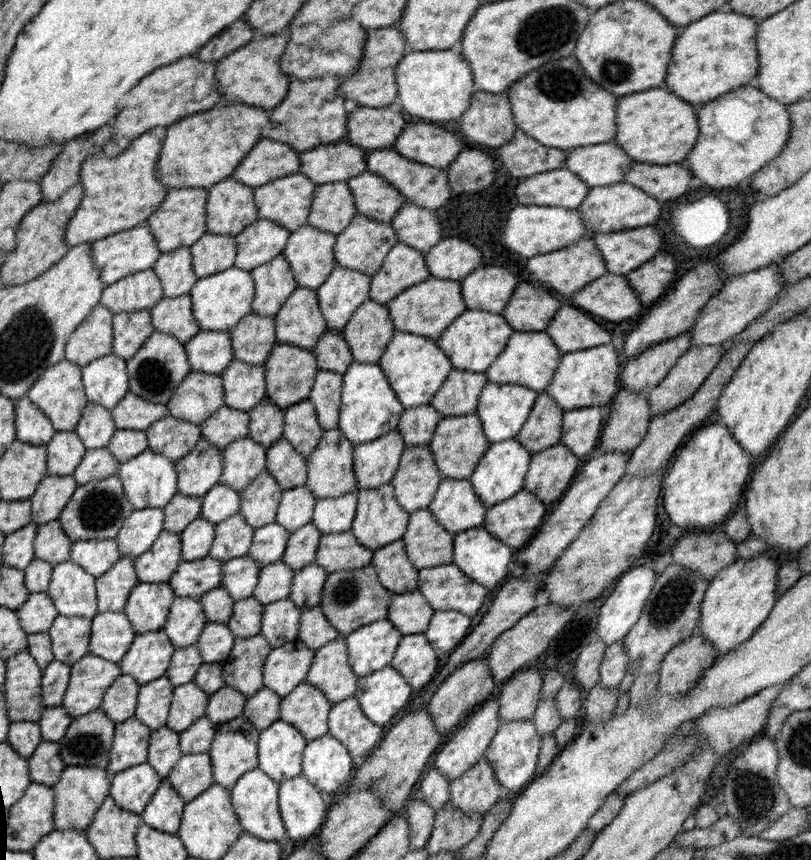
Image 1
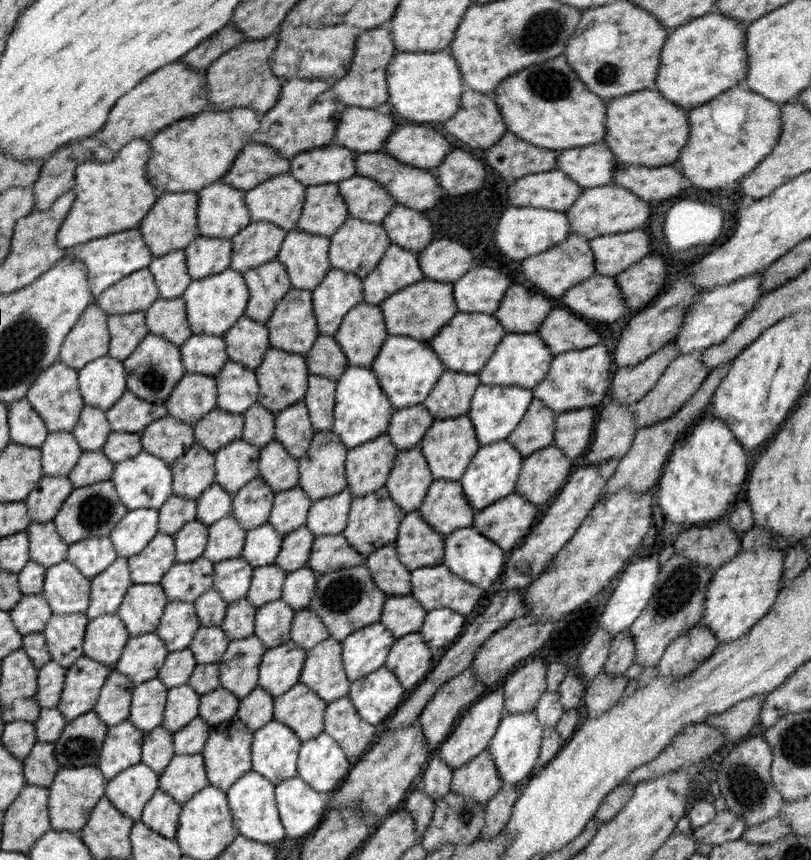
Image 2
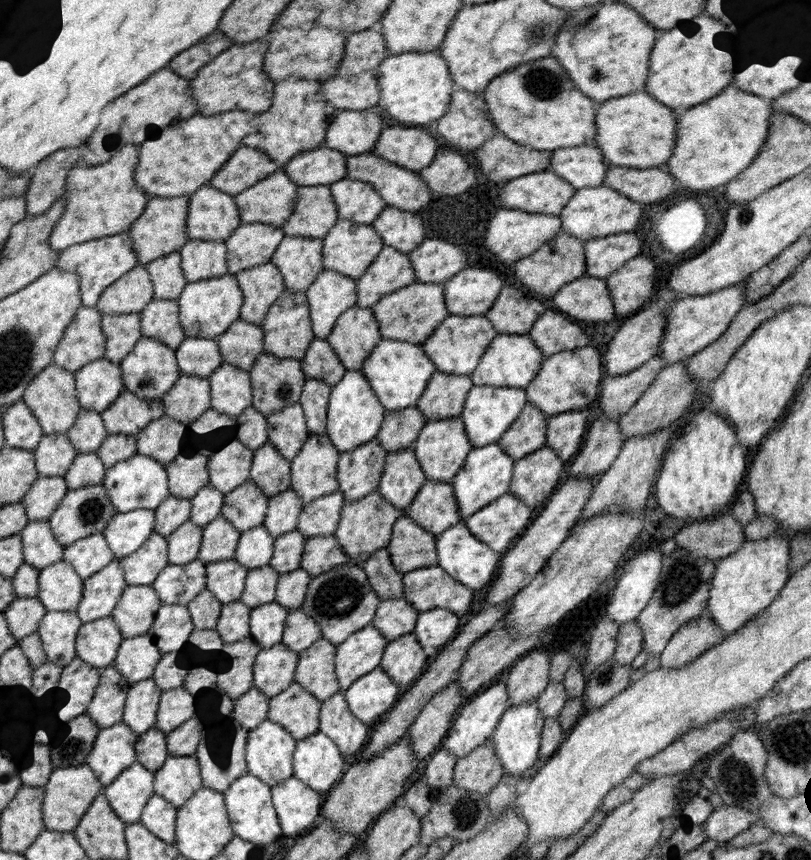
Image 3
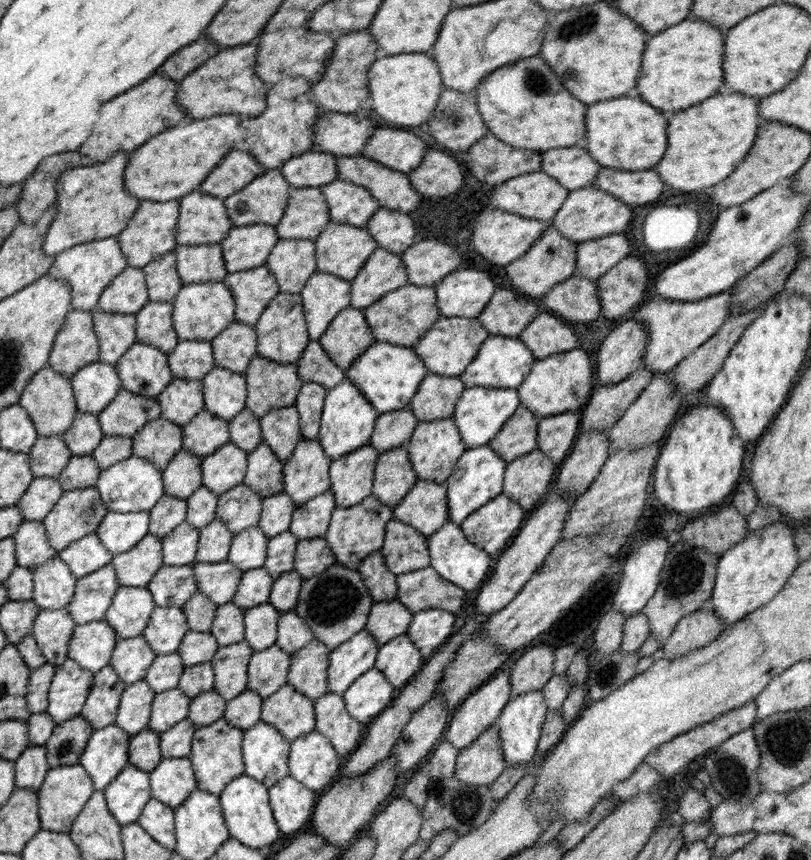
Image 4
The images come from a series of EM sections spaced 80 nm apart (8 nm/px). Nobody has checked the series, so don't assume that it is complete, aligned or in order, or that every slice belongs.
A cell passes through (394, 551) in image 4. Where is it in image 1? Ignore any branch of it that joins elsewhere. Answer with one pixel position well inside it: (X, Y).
(428, 545)

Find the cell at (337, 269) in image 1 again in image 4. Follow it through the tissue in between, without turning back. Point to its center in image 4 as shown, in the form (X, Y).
(325, 297)

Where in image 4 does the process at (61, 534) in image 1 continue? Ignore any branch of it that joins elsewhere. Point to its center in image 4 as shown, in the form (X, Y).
(32, 549)

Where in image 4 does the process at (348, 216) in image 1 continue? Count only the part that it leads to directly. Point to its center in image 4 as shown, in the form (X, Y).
(308, 212)

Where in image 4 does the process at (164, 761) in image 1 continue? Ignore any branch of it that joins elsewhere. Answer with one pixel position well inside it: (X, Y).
(144, 752)

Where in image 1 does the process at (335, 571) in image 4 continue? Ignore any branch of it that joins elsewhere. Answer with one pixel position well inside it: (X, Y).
(351, 599)

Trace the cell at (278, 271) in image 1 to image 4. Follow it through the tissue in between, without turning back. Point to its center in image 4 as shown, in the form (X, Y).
(253, 289)

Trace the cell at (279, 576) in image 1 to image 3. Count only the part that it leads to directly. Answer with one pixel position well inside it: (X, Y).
(262, 584)

